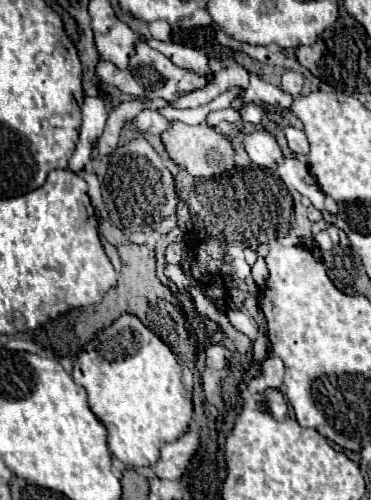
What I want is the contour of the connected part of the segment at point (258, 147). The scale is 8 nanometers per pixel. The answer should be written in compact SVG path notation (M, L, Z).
M248 131L242 137L244 149L250 159L260 167L278 167L284 161L284 155L276 143L276 139L264 131Z

